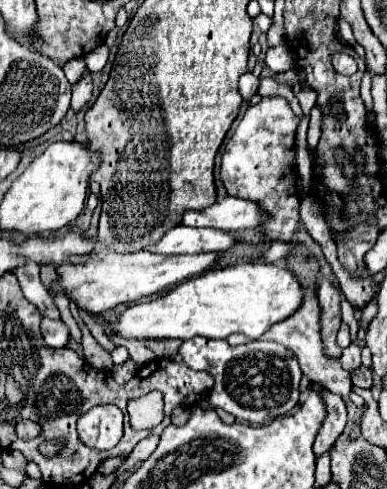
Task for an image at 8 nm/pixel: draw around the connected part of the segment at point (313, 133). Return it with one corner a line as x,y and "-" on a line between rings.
312,108
312,118
310,118
310,128
307,131
307,143
310,146
310,150
316,148
318,140
320,140
320,120
322,120
322,114
320,114
320,108

